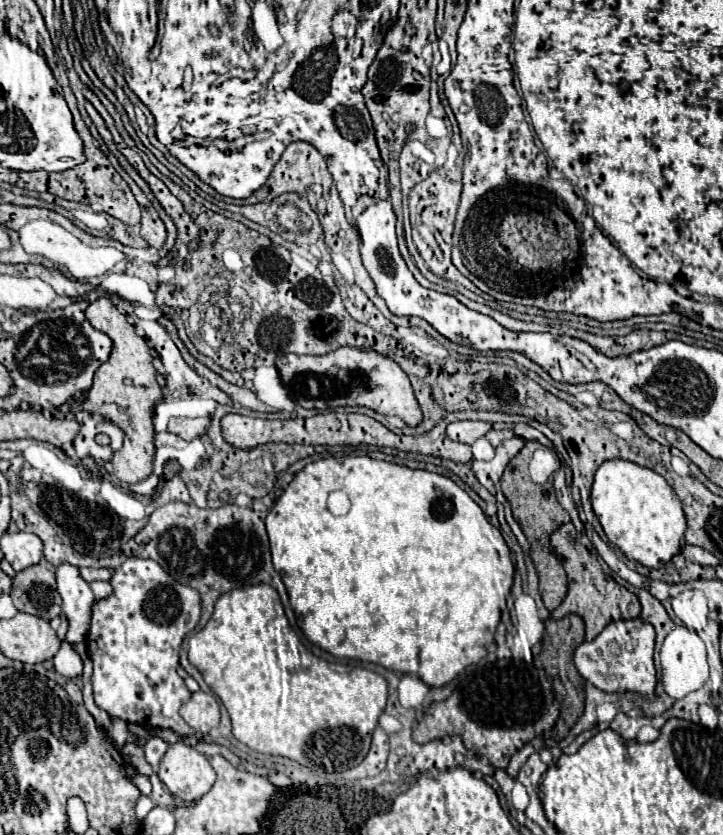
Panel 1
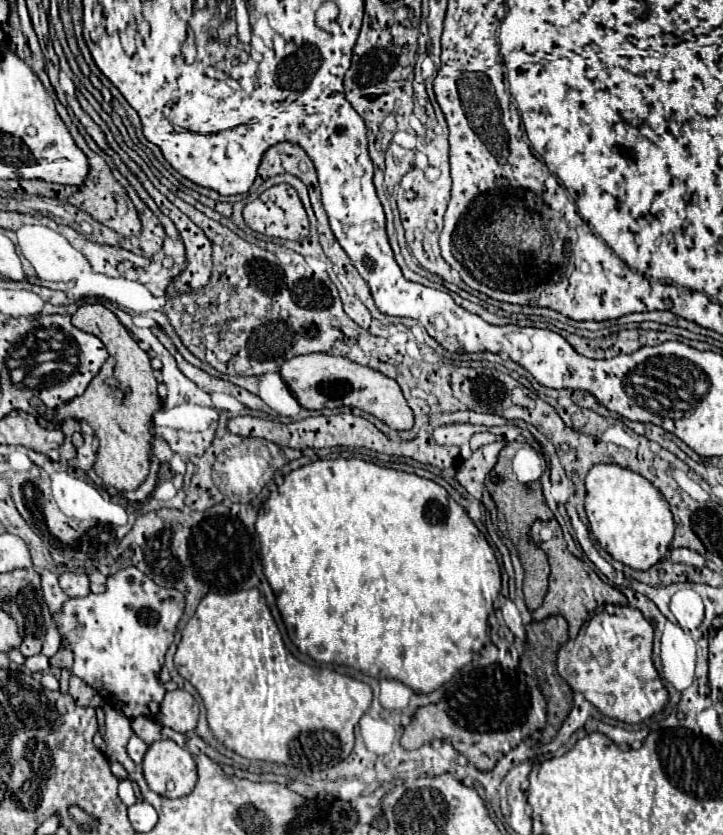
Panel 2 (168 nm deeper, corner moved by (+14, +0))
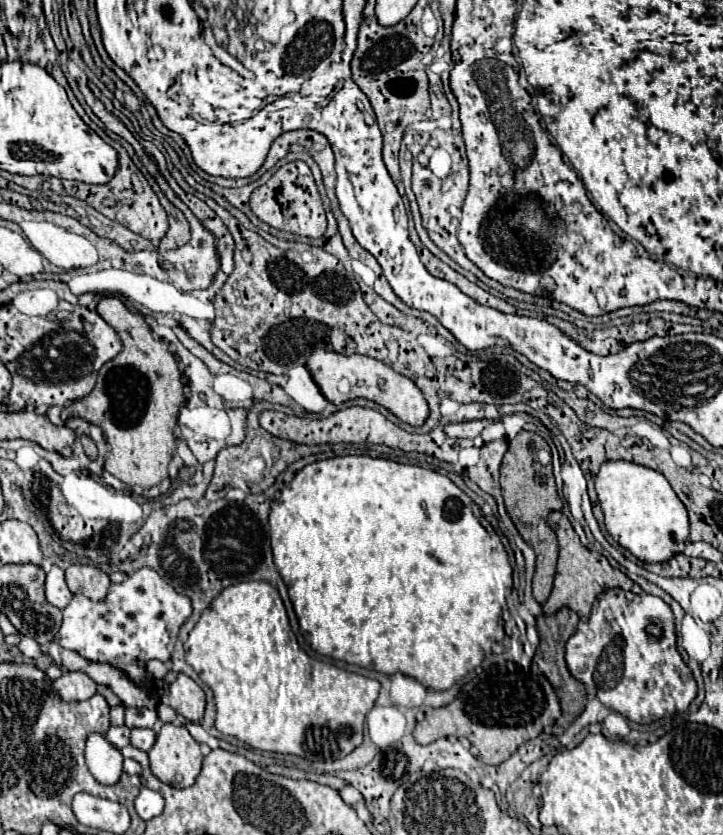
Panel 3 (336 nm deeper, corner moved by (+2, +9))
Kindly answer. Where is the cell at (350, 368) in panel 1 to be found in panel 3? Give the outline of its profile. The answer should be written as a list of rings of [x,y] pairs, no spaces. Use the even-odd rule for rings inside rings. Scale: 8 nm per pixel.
[[[314,350],[306,360],[306,368],[312,374],[314,382],[318,384],[324,398],[336,406],[346,400],[368,398],[388,408],[394,416],[408,422],[410,426],[422,426],[428,416],[428,404],[422,392],[418,390],[418,386],[410,378],[398,374],[394,368],[390,368],[388,364],[376,358],[362,356],[362,354],[346,356],[346,354],[338,354],[332,350]]]

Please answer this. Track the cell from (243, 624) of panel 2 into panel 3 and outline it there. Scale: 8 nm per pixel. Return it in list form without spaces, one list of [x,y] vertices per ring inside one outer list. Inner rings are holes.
[[[240,582],[228,586],[202,612],[186,644],[186,662],[210,686],[216,700],[216,728],[236,736],[252,748],[296,754],[312,762],[328,762],[350,754],[362,744],[362,724],[374,706],[380,682],[342,670],[330,662],[310,658],[296,642],[278,590],[268,582]]]

